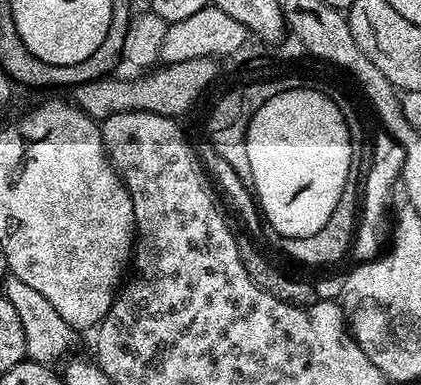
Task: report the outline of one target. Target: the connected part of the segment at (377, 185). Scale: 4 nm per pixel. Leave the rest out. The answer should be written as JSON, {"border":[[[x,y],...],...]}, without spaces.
{"border":[[[379,130],[370,150],[371,165],[366,170],[362,181],[362,204],[359,212],[359,221],[355,226],[354,239],[351,245],[351,258],[361,263],[373,261],[381,256],[390,235],[390,222],[388,223],[388,209],[394,197],[394,185],[399,184],[404,165],[404,149],[390,133]]]}

